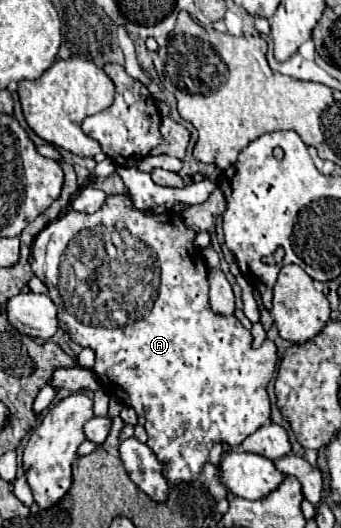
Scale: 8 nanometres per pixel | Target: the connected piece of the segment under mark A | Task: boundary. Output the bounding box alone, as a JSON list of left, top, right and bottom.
[31,195,275,483]

